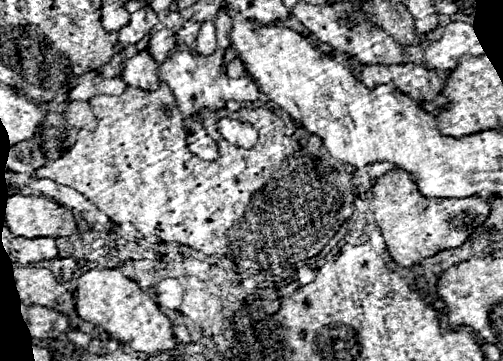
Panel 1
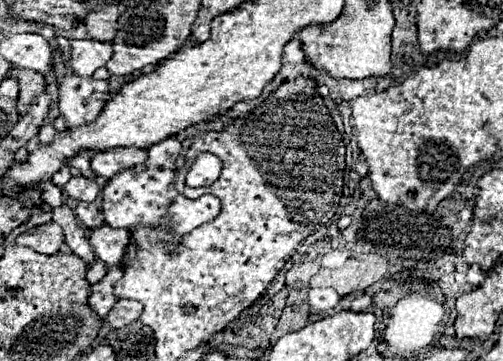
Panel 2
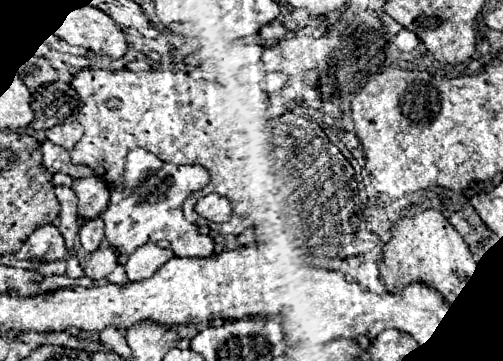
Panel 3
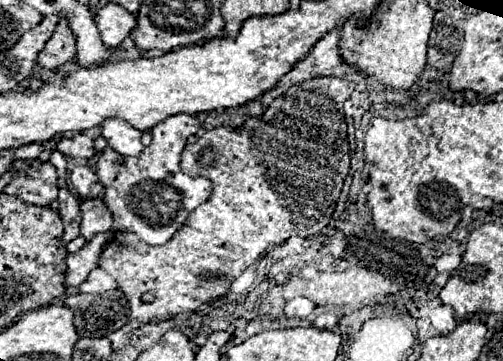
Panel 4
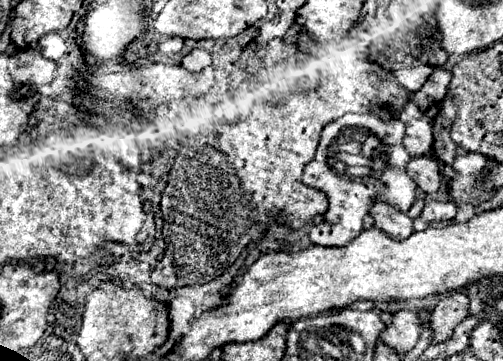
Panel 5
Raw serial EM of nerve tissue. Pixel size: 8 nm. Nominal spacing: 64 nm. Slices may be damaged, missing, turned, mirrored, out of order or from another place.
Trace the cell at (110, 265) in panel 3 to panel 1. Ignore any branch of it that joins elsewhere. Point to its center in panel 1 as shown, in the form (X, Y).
(174, 21)

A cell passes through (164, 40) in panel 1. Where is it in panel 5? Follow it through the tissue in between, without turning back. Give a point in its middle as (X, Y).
(424, 171)

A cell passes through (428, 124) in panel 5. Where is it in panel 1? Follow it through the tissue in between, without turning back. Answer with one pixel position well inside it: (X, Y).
(140, 72)

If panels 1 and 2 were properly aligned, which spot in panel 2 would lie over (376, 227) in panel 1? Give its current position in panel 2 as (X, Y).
(344, 85)

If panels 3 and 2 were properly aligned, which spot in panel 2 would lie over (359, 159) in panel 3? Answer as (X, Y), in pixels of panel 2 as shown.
(354, 147)

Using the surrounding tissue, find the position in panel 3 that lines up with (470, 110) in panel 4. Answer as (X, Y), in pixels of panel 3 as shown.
(484, 175)

